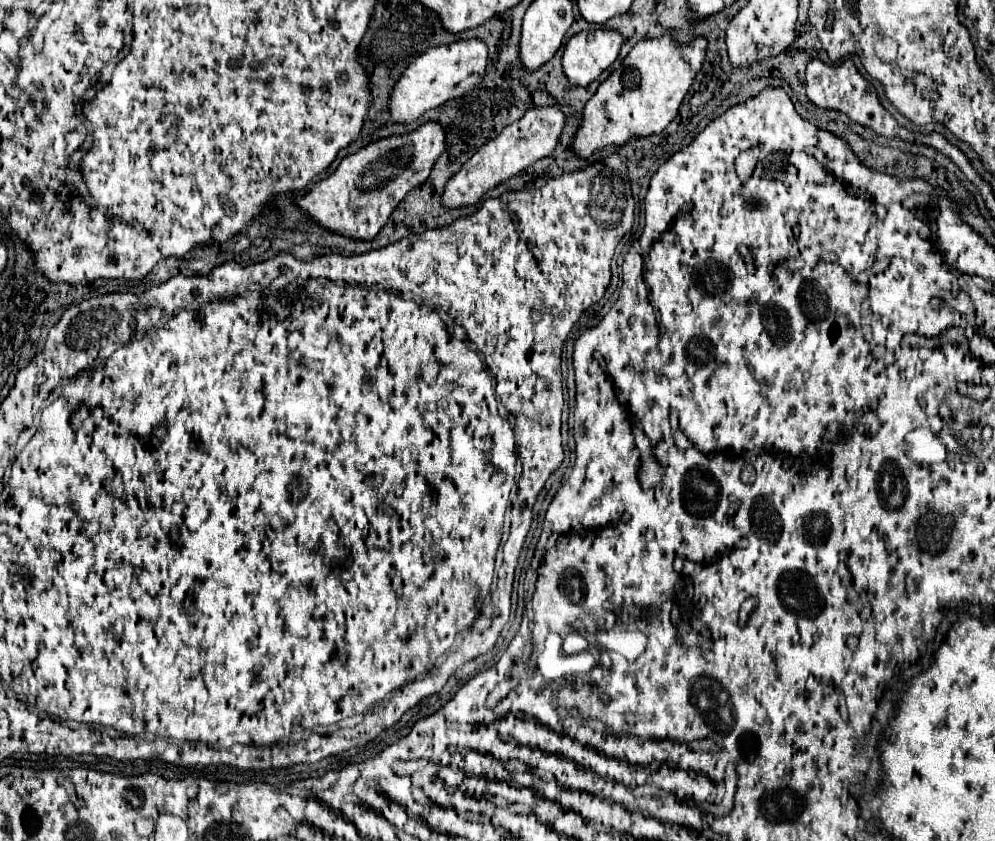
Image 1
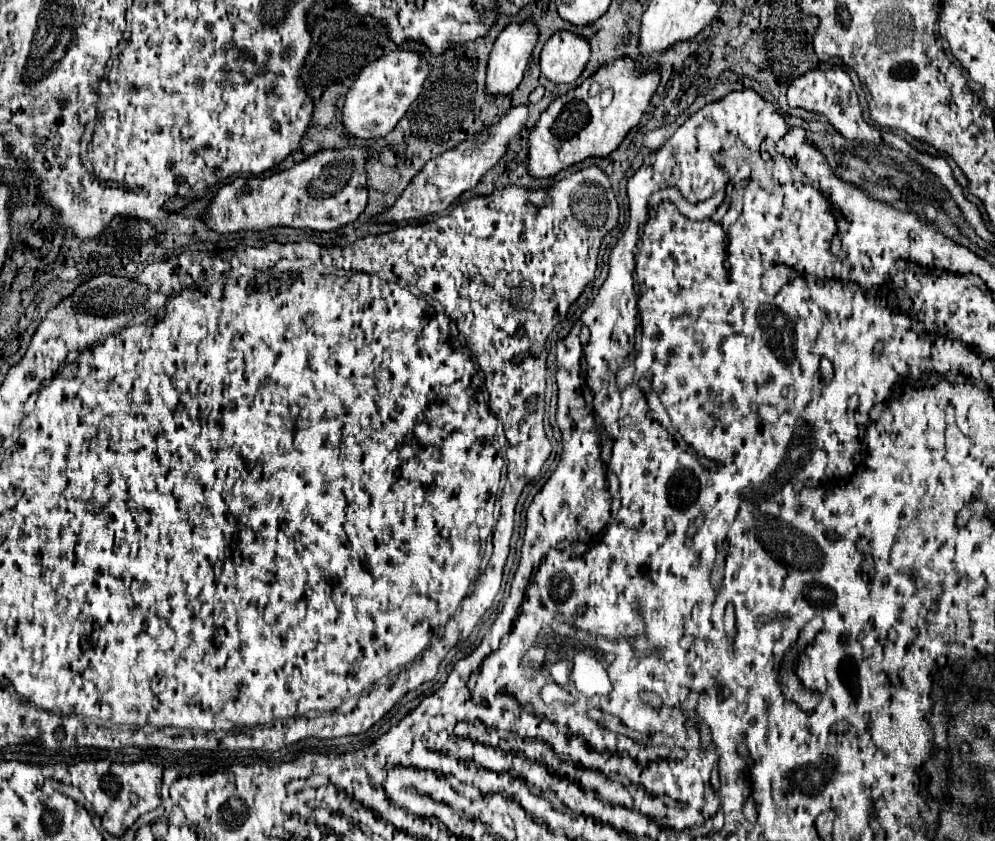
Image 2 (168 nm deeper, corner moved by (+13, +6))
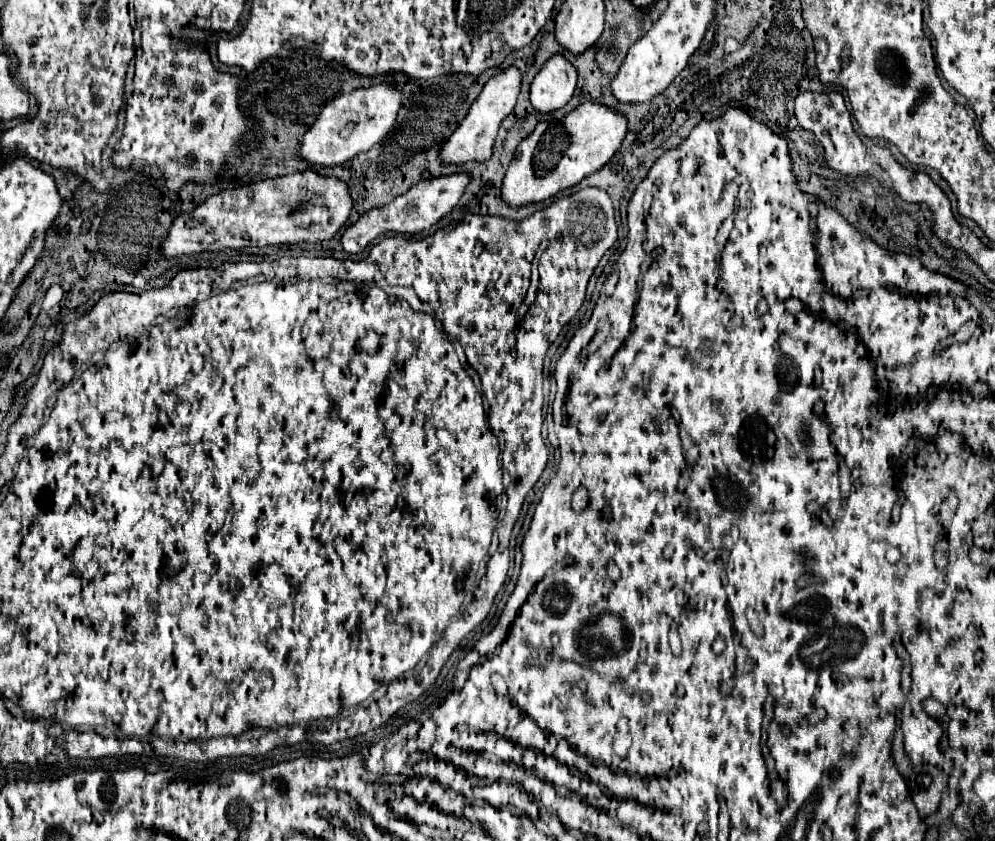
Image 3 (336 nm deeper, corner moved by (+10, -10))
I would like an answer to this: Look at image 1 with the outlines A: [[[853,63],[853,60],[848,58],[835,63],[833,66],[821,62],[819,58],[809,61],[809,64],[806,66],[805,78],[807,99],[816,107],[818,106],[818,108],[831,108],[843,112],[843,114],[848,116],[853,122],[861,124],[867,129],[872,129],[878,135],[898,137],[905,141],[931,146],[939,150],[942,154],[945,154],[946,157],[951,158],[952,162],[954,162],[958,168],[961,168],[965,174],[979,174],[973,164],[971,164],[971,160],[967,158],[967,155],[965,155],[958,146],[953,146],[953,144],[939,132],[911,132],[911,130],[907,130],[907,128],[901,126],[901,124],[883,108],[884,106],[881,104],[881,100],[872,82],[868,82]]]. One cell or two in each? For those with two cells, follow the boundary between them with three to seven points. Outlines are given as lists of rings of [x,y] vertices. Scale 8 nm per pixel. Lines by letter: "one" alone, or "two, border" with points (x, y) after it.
A: one

